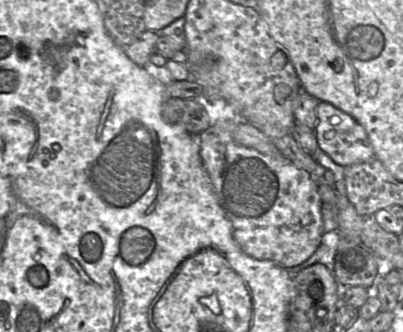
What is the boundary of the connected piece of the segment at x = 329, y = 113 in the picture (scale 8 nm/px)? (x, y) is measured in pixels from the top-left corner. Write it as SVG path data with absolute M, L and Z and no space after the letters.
M318 102L314 128L318 147L345 167L375 157L365 129L349 114L328 102Z

